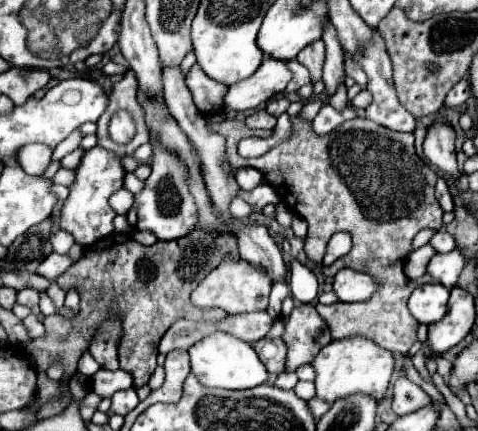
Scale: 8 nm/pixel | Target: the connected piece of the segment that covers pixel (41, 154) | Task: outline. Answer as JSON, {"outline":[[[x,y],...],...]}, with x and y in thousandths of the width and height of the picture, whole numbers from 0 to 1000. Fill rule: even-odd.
{"outline":[[[54,334],[50,343],[42,343],[33,367],[50,399],[84,408],[105,381],[105,362],[109,362],[109,348],[96,334]]]}

